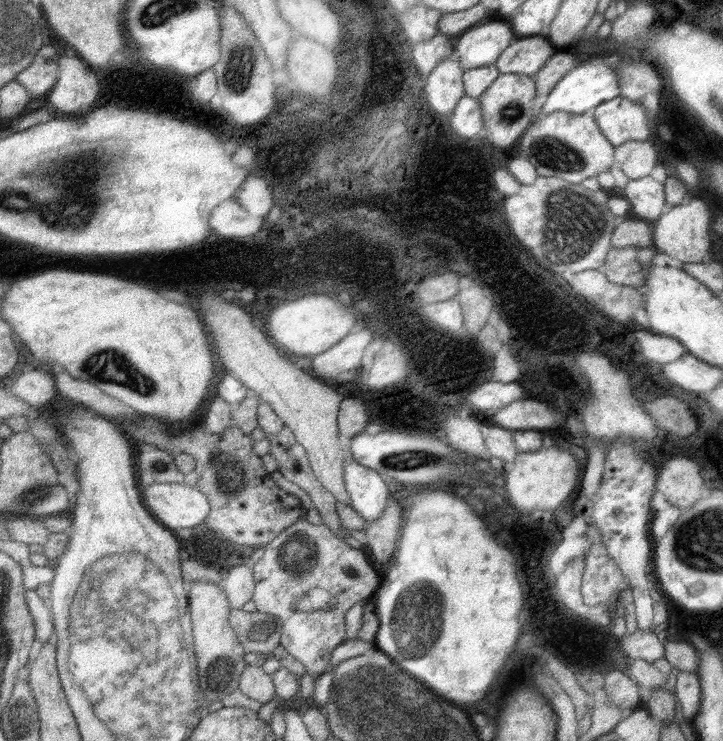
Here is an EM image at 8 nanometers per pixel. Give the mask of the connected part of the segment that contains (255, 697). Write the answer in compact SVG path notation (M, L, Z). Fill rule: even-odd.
M245 666L239 678L239 690L255 706L263 706L269 704L271 700L277 700L271 676L267 676L259 666Z

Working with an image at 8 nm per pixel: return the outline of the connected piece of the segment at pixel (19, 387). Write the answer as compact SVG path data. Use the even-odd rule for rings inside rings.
M39 370L19 374L13 384L5 386L13 396L29 402L33 408L41 408L49 400L57 400L59 392L53 374L43 374Z

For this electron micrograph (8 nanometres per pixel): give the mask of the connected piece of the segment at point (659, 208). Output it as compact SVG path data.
M651 176L629 180L623 188L623 196L631 206L635 218L645 222L657 222L665 212L665 198L663 198L663 184L655 182Z

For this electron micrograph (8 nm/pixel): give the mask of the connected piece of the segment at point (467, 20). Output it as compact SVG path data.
M477 2L475 6L463 10L463 12L441 14L441 18L437 20L437 34L447 34L449 38L455 40L457 36L461 36L469 28L473 28L485 16L485 12L491 12L491 8L487 8L483 2Z

